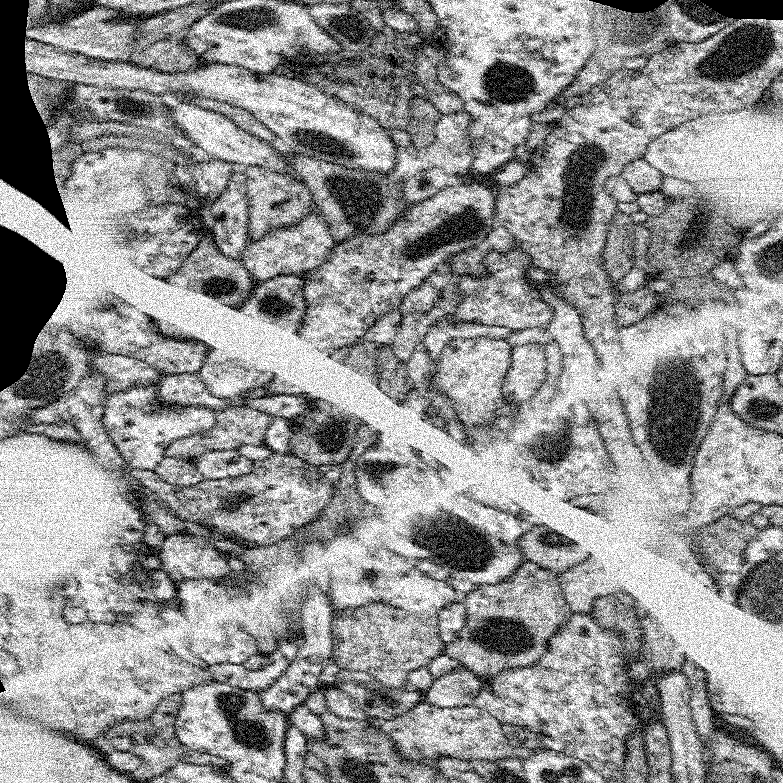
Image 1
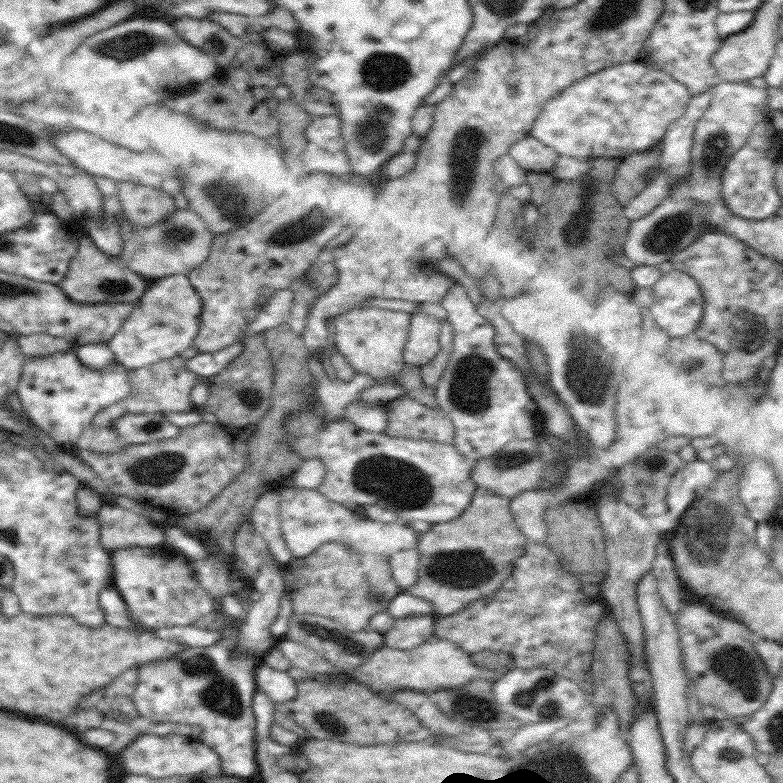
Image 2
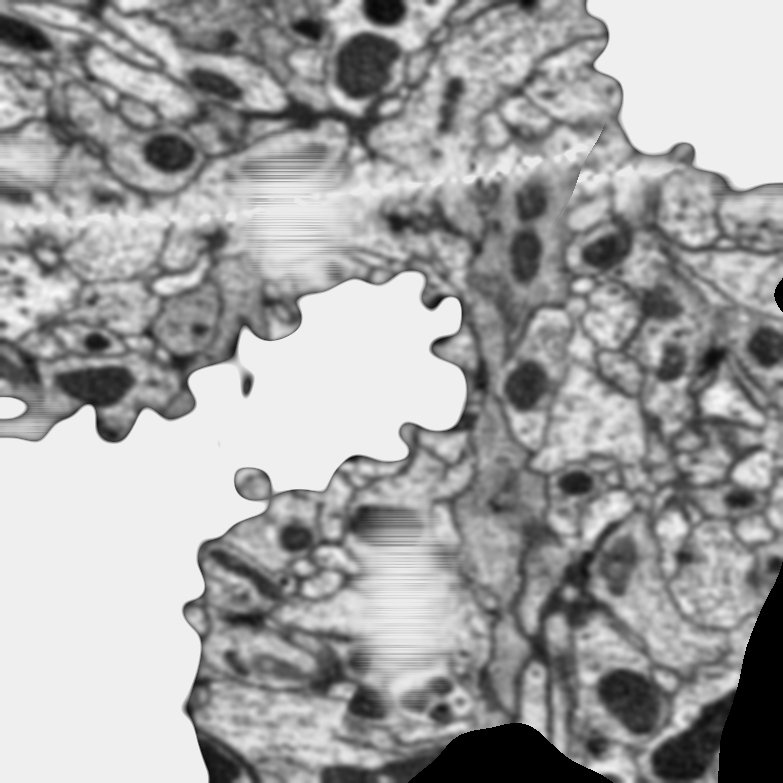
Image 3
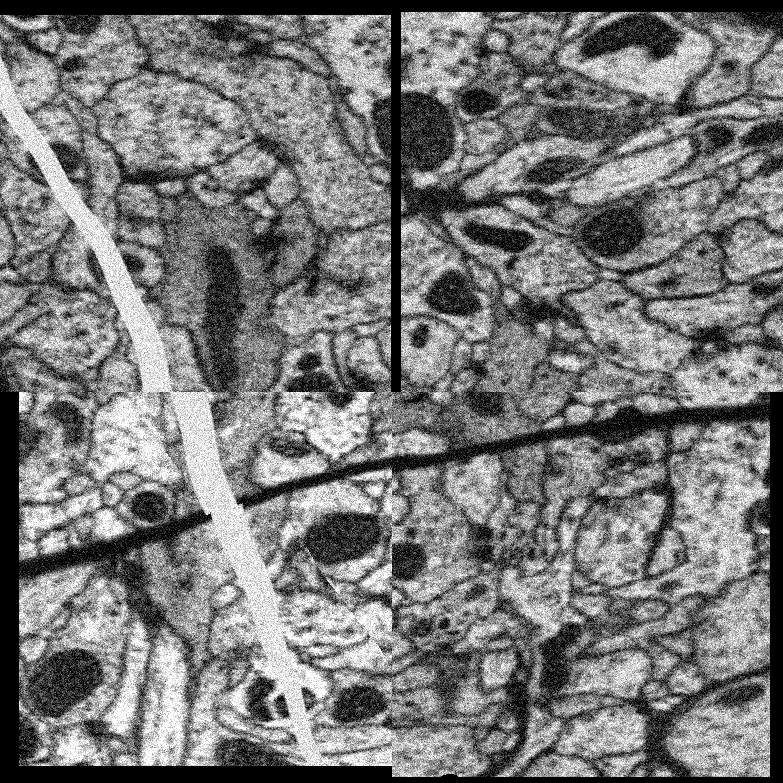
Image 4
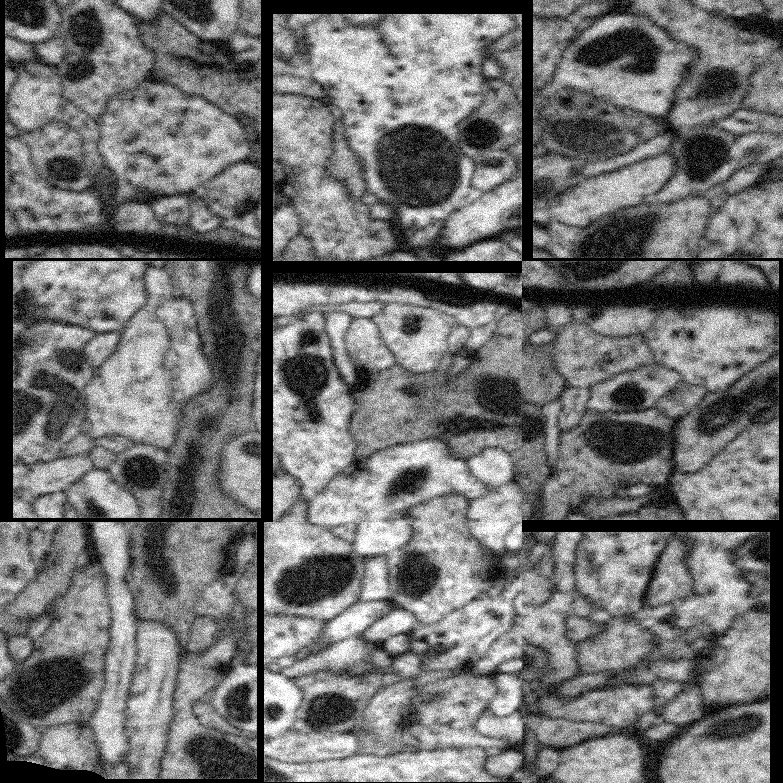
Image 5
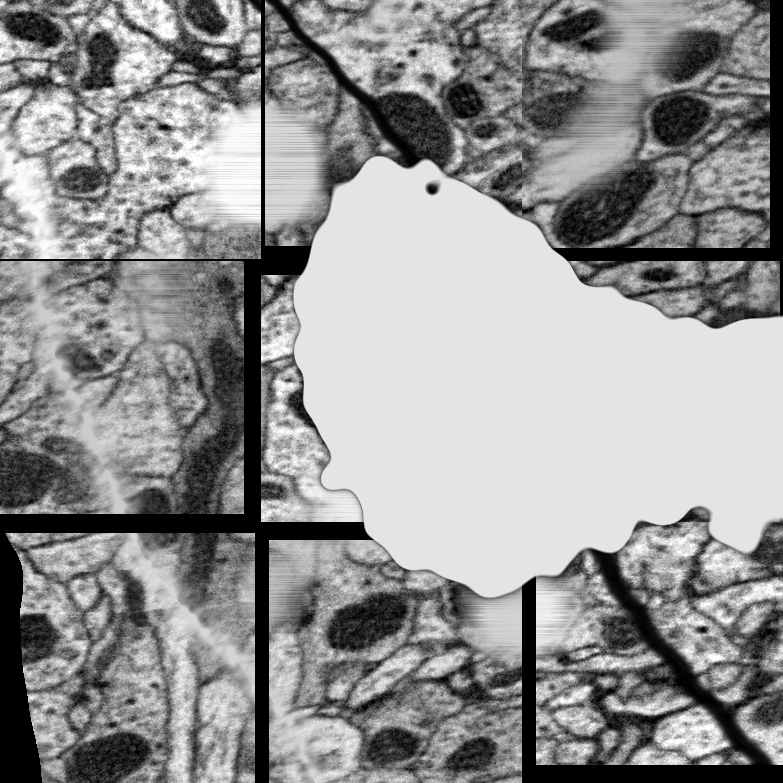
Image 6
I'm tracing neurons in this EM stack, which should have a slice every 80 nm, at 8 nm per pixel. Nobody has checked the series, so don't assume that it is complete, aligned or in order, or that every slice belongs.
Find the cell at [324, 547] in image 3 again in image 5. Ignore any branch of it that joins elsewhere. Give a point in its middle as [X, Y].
[357, 620]

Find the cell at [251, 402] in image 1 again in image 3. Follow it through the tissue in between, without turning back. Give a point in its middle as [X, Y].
[166, 285]

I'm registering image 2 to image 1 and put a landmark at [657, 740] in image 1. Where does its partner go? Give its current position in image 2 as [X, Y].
[630, 634]

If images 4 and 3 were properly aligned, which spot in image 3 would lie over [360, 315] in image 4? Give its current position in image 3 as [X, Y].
[390, 250]

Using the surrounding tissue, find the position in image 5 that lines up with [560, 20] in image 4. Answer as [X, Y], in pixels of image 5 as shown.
[559, 29]

